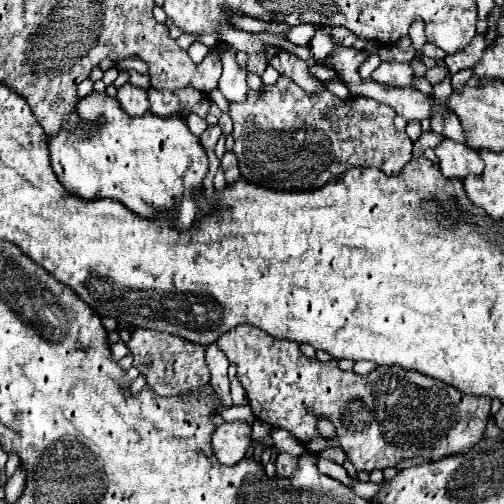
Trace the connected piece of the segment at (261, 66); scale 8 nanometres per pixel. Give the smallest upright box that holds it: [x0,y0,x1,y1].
[247,53,267,75]

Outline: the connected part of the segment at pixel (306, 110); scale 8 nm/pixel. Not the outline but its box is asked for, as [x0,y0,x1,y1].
[229,75,411,191]

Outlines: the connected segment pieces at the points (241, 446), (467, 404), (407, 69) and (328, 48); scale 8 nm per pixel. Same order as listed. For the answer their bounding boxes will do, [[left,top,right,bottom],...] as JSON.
[[211,421,251,465],[217,325,491,471],[371,61,415,87],[309,27,337,63]]

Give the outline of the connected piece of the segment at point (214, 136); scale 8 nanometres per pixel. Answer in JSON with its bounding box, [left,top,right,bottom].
[201,125,221,149]

